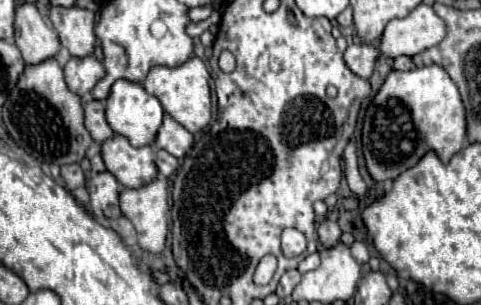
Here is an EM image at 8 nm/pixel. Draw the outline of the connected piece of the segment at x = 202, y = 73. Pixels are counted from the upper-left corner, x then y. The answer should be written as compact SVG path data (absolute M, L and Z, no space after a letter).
M189 57L179 67L153 67L145 81L141 83L147 93L155 95L165 113L181 123L187 131L199 133L211 121L211 89L209 89L209 71L199 57Z

